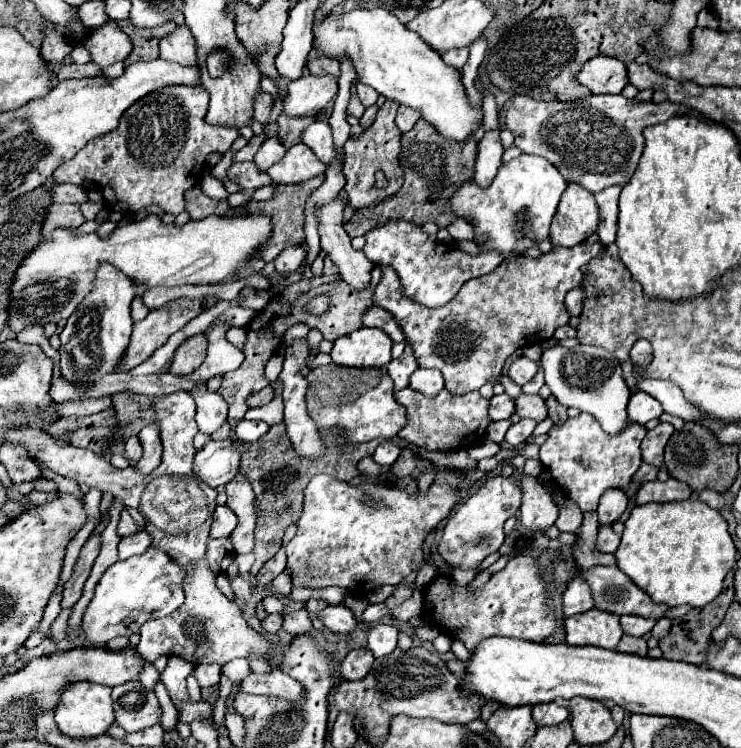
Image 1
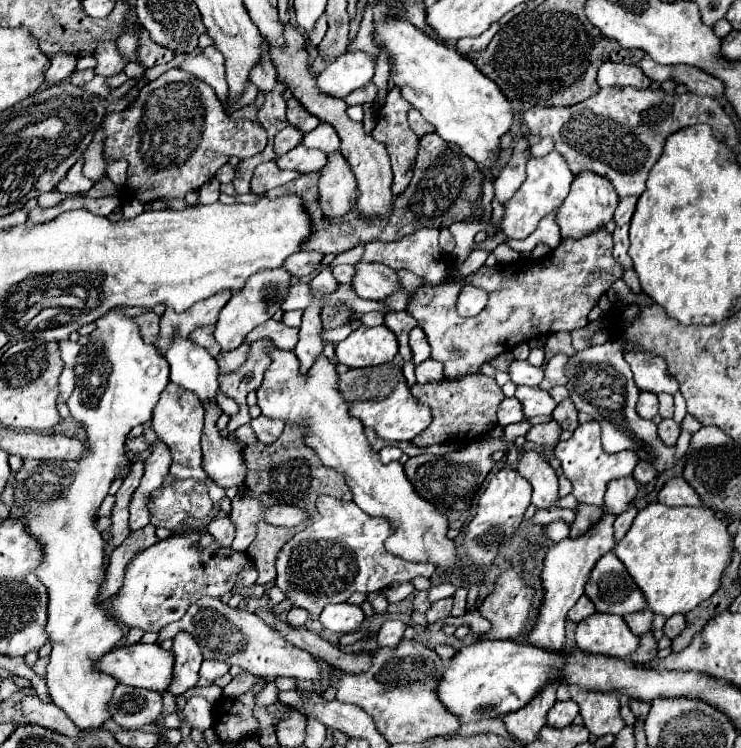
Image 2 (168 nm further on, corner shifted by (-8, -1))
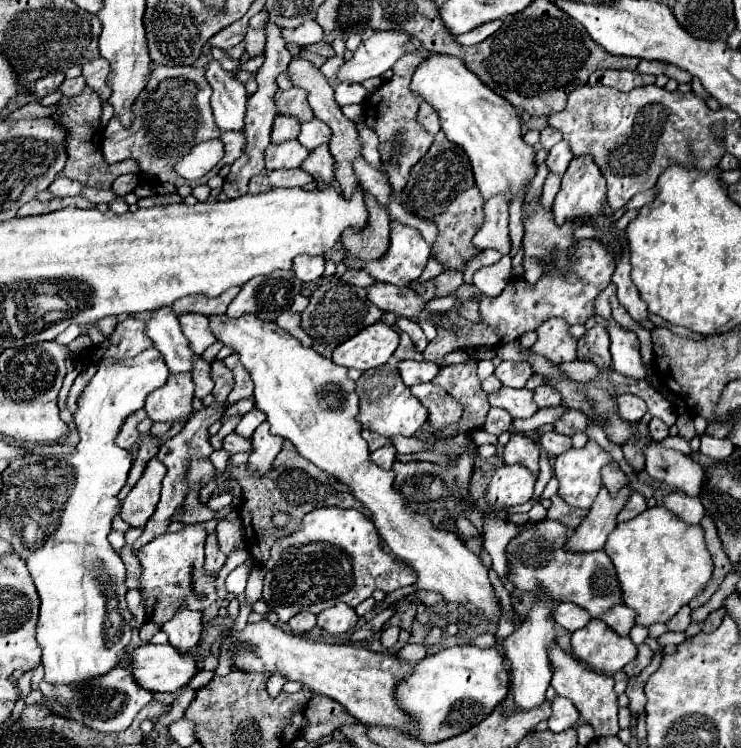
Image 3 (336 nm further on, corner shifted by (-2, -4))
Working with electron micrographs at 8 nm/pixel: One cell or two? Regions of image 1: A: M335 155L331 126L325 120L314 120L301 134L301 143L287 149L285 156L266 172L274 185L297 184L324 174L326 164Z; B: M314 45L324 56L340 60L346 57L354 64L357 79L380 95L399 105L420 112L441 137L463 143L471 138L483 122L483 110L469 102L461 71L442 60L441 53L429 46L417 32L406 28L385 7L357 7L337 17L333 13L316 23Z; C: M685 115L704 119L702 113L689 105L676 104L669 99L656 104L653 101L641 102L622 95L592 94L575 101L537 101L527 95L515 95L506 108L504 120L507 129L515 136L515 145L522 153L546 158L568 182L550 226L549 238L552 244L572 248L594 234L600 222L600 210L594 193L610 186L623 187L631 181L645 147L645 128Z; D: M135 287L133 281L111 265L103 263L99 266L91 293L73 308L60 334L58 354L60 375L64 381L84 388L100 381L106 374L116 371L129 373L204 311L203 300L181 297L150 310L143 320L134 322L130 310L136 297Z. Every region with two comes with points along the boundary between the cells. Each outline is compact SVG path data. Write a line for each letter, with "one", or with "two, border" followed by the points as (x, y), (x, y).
A: two, border (301, 143), (304, 143), (325, 165)
B: one
C: two, border (568, 183), (579, 183), (586, 189), (594, 192)
D: two, border (134, 322), (131, 327), (128, 346), (117, 367), (118, 370)

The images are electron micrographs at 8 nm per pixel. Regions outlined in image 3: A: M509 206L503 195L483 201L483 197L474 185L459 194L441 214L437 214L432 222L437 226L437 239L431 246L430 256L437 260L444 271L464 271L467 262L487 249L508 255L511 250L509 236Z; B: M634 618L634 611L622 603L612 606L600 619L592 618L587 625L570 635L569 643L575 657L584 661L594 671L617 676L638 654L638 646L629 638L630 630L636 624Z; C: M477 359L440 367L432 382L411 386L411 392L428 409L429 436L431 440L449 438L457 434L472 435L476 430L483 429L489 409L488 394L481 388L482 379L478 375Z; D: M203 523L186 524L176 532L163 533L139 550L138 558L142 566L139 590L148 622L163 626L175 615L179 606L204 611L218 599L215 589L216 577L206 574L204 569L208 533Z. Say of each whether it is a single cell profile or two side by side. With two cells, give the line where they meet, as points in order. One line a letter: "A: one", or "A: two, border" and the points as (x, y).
A: two, border (484, 201), (482, 205), (482, 225), (472, 237), (473, 243), (482, 250)
B: two, border (599, 619), (602, 619), (616, 633), (628, 635)
C: two, border (432, 383), (454, 397), (462, 406), (462, 413), (457, 423), (429, 433)
D: one

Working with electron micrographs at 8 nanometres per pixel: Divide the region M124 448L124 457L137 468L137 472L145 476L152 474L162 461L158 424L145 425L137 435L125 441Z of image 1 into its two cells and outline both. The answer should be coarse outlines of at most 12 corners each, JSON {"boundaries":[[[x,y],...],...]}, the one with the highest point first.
{"boundaries":[[[158,424],[137,432],[142,455],[134,467],[147,476],[162,461]],[[138,435],[125,441],[124,457],[131,465],[142,455]]]}

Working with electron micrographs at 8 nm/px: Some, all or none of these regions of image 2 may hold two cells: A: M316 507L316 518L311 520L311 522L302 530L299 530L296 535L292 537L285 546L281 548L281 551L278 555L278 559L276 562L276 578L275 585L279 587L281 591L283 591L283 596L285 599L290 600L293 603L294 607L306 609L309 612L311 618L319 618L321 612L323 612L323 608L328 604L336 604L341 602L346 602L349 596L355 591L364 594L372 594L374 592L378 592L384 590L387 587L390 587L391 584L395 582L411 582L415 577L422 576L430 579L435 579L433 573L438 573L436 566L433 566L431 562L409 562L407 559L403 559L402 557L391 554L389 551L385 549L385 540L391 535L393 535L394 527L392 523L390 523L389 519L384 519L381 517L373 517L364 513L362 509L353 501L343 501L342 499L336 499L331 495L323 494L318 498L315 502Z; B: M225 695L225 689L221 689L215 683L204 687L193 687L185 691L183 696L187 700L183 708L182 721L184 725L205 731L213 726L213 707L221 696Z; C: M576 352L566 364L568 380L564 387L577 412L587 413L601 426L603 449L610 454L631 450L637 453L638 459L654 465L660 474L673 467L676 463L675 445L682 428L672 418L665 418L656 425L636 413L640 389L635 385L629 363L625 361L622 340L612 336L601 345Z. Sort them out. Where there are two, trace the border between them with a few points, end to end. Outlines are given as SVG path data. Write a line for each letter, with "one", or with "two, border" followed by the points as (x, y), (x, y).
A: one
B: two, border (187, 701), (193, 695), (200, 694), (213, 704)
C: two, border (658, 425), (658, 438), (666, 446), (674, 446)

